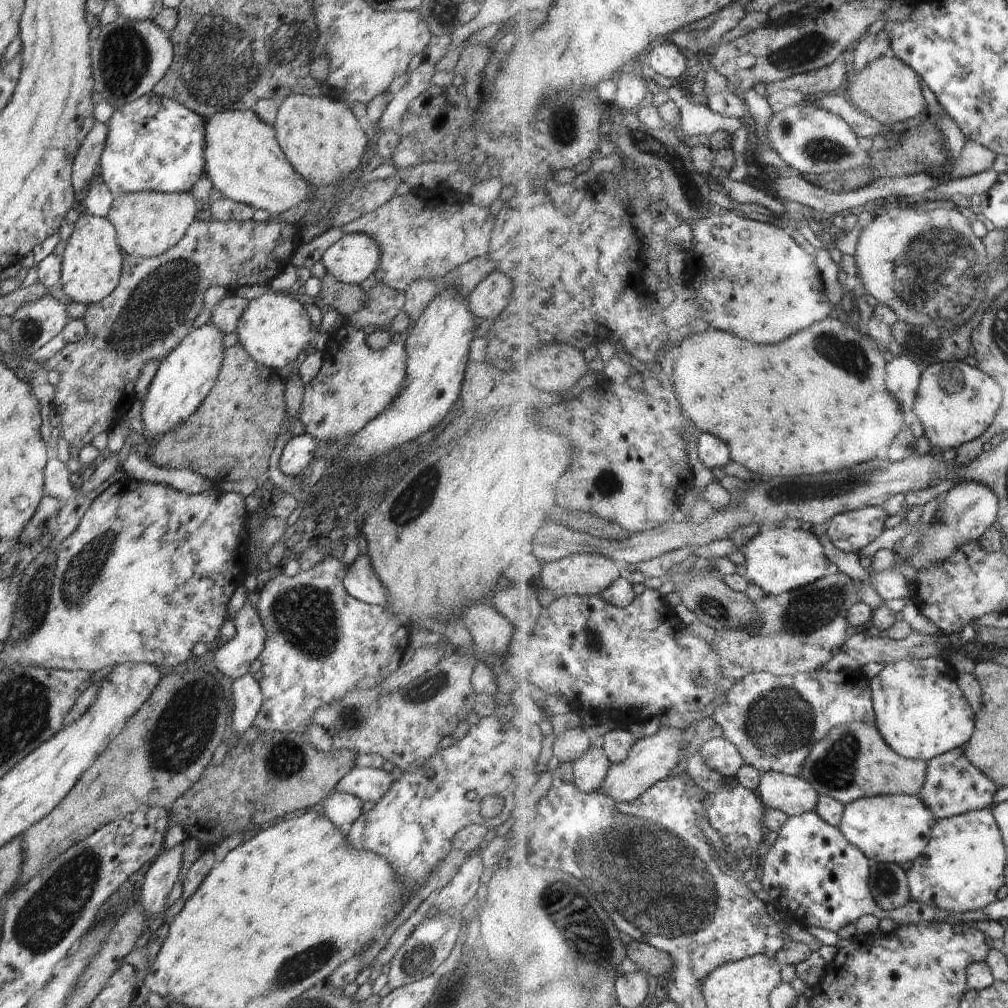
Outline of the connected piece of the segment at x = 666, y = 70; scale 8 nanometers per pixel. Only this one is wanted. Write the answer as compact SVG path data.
M672 42L657 46L647 52L643 60L657 73L673 80L677 80L684 72L688 71L686 54Z

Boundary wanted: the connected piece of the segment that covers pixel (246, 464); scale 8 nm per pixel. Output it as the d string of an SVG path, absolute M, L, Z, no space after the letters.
M238 342L222 350L222 364L218 378L204 397L204 402L196 409L188 420L166 432L153 445L151 452L153 463L160 468L188 469L204 478L210 479L215 485L224 481L252 479L262 484L267 479L270 454L280 428L287 415L285 408L285 381L278 369L256 362Z

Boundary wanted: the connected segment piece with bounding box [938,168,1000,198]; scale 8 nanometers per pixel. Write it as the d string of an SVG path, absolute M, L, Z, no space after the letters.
M994 168L974 176L954 179L952 183L942 182L938 188L944 193L944 196L952 196L952 192L960 192L960 194L972 198L972 196L976 196L976 194L980 196L988 194L988 192L996 186L996 182L998 182L999 178L1000 174L998 170Z

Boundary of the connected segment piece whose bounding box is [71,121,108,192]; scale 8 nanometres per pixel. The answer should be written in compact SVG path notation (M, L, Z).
M94 122L94 128L83 140L71 172L71 184L74 192L86 190L98 174L99 162L108 136L108 123Z

